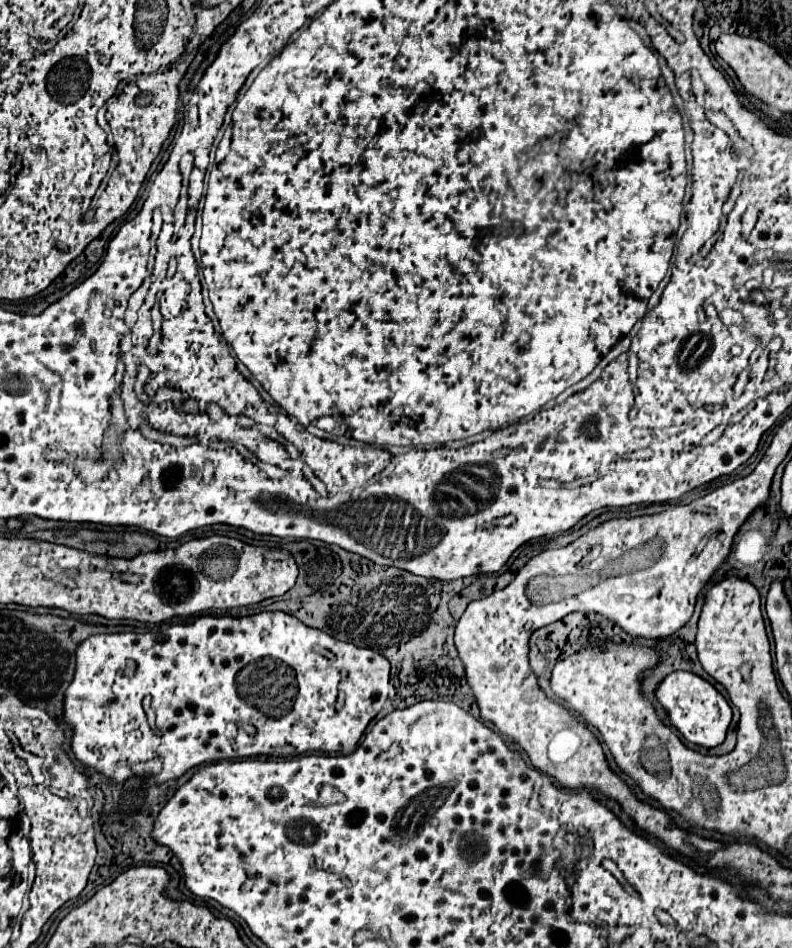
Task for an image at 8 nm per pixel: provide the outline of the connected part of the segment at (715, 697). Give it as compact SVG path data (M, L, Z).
M674 671L658 685L656 699L664 705L672 725L684 735L686 741L702 747L716 747L724 743L728 725L732 721L732 709L728 701L714 689L714 685L702 677L688 671Z

